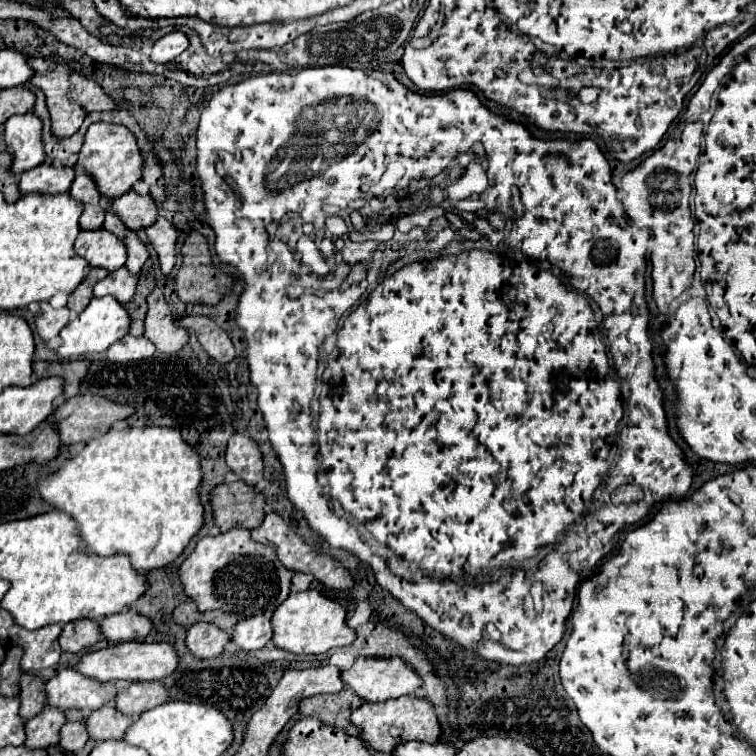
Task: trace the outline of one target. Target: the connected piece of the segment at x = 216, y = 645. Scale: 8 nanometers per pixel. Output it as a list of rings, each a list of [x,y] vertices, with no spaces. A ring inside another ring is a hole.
[[[209,623],[191,625],[187,629],[187,637],[185,637],[187,649],[197,659],[207,659],[207,657],[221,655],[227,641],[229,641],[229,635],[225,631],[221,631],[219,627],[209,625]]]

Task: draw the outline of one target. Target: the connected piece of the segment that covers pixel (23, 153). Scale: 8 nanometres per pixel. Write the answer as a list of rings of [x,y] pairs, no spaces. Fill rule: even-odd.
[[[33,113],[11,117],[5,123],[7,151],[13,155],[11,175],[21,175],[45,161],[41,145],[41,121]]]

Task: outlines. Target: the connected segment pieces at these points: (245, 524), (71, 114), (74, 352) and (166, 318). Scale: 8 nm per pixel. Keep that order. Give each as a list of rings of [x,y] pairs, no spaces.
[[[243,481],[223,483],[211,489],[211,507],[215,525],[221,531],[229,531],[235,527],[255,529],[261,525],[265,511],[265,497],[255,493],[253,487]]]
[[[29,59],[27,63],[35,71],[35,75],[29,79],[29,83],[33,87],[39,87],[45,93],[45,101],[47,101],[47,109],[49,109],[49,117],[51,117],[51,131],[55,137],[63,139],[63,137],[71,137],[73,133],[77,133],[85,115],[91,111],[115,109],[115,103],[103,93],[103,89],[97,83],[75,73],[67,65],[55,63],[49,59]]]
[[[111,295],[93,297],[91,303],[85,307],[85,311],[79,313],[73,321],[69,321],[61,329],[61,333],[59,333],[61,345],[57,347],[55,353],[59,355],[59,359],[77,359],[77,357],[93,355],[93,353],[103,353],[109,349],[111,343],[115,343],[127,335],[129,323],[131,323],[131,319],[129,319],[125,307],[119,305],[115,297],[111,297]]]
[[[159,287],[151,291],[147,297],[147,315],[145,315],[145,337],[157,347],[157,351],[165,355],[173,355],[189,341],[189,333],[175,325],[171,319],[171,311],[163,299],[163,293]]]

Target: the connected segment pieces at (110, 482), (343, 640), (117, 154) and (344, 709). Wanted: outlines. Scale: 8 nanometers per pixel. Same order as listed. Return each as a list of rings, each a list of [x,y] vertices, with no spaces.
[[[113,427],[101,439],[89,441],[75,457],[63,461],[53,475],[39,479],[37,491],[47,505],[73,517],[79,539],[97,555],[127,555],[133,569],[151,571],[179,557],[189,539],[203,527],[199,485],[199,457],[181,439],[179,431],[165,427]]]
[[[315,589],[293,591],[289,597],[275,609],[271,617],[273,625],[273,645],[295,655],[319,655],[327,653],[333,647],[345,647],[355,639],[355,631],[345,621],[345,609],[327,599]]]
[[[93,123],[85,133],[85,141],[73,169],[89,171],[89,175],[93,175],[93,181],[97,181],[97,191],[101,191],[105,199],[115,199],[125,191],[129,191],[131,185],[141,179],[141,165],[143,165],[143,159],[141,159],[135,135],[129,129],[125,129],[123,125]]]
[[[345,687],[335,695],[315,695],[303,699],[299,703],[299,715],[317,717],[327,727],[341,727],[341,731],[345,731],[347,735],[357,735],[359,729],[351,725],[349,715],[363,703],[365,701],[361,697],[357,697],[349,687]]]

